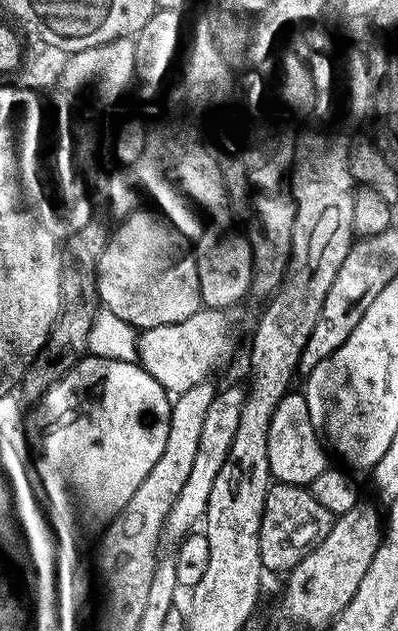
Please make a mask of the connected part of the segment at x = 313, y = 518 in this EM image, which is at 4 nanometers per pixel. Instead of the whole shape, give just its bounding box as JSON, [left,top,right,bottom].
[259,482,334,573]

